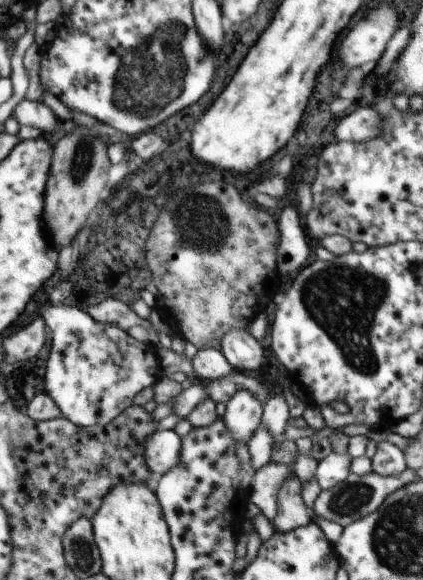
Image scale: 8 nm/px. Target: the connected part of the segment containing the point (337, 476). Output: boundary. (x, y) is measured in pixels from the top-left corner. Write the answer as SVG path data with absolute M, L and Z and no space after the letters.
M331 452L318 462L315 477L322 490L333 488L343 482L351 473L352 456L349 453L337 454Z

